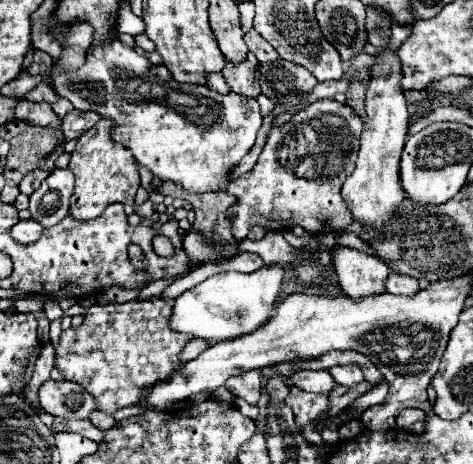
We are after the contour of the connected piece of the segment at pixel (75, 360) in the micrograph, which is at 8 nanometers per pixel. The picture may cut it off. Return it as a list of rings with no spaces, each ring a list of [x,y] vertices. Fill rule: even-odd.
[[[152,297],[148,301],[92,305],[78,329],[62,331],[60,345],[56,349],[56,367],[66,379],[84,385],[106,415],[134,405],[136,395],[140,395],[140,387],[148,387],[148,383],[154,383],[156,379],[166,379],[168,371],[172,371],[176,363],[182,363],[178,353],[190,335],[170,331],[170,311],[172,301],[162,301],[160,297]]]

